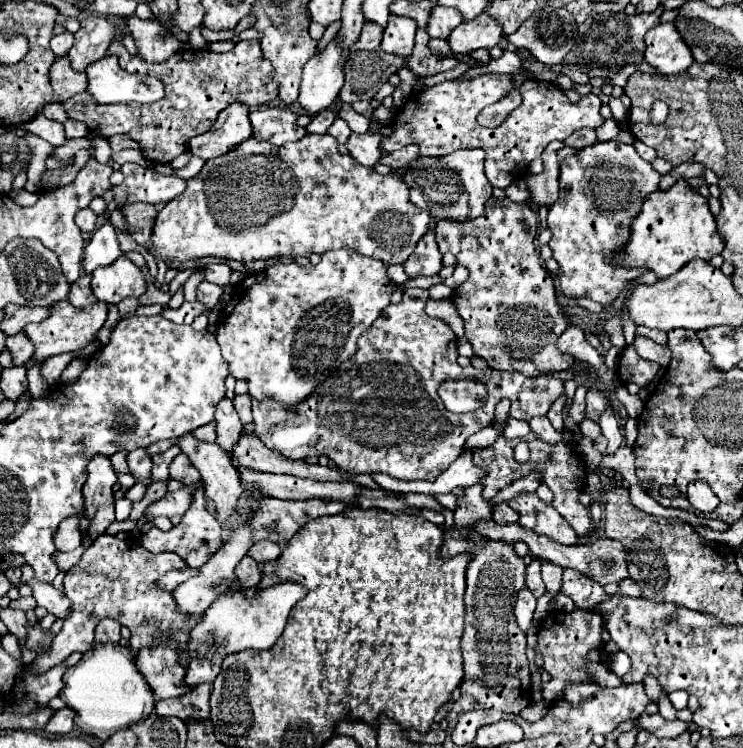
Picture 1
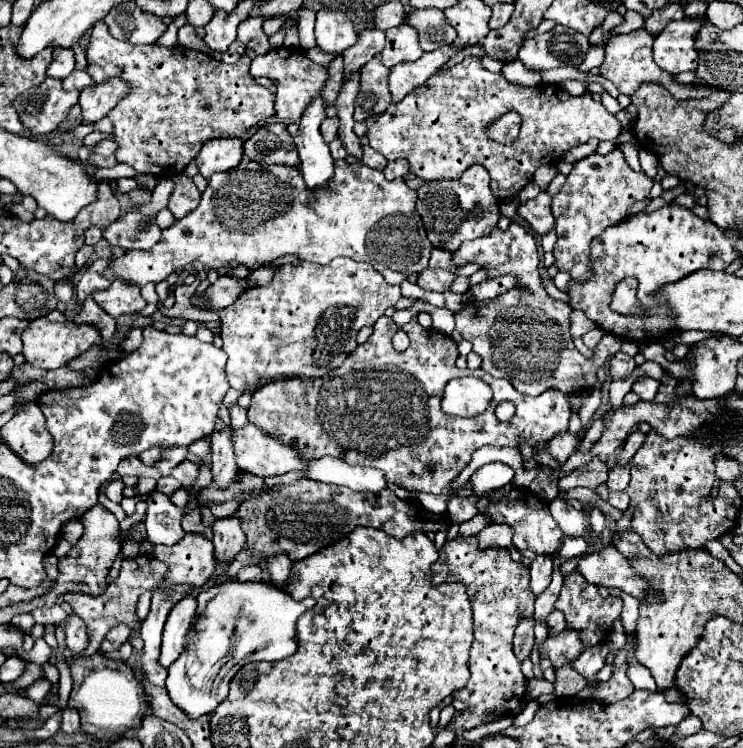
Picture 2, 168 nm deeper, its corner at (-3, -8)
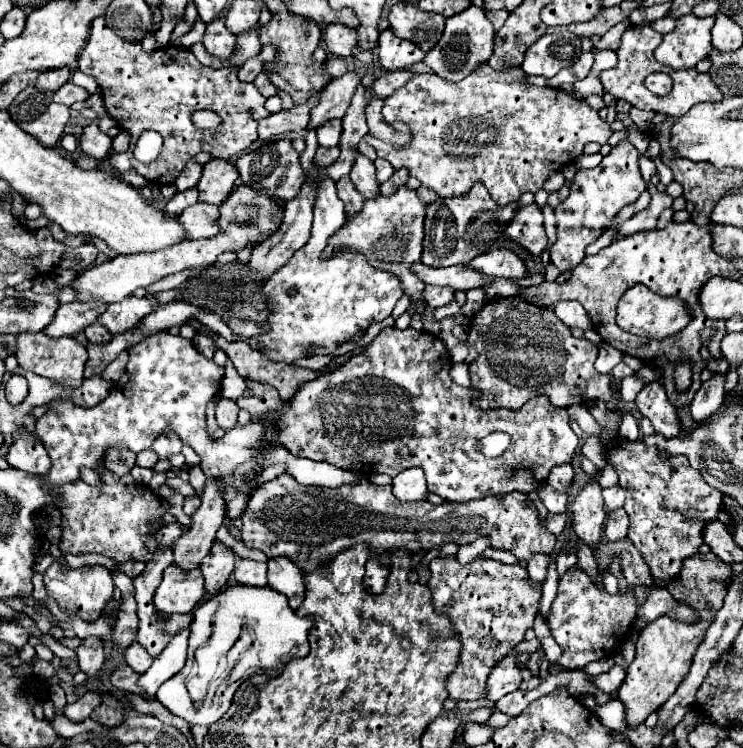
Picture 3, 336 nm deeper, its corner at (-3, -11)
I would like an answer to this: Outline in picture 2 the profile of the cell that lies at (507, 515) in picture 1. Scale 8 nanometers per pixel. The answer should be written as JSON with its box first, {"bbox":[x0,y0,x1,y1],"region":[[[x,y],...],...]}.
{"bbox":[477,523,511,547],"region":[[[491,523],[483,531],[477,533],[479,537],[479,547],[511,547],[511,527],[509,525],[499,525]]]}

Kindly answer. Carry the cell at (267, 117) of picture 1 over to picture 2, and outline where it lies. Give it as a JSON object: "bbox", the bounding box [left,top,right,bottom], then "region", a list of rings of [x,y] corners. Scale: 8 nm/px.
{"bbox":[245,123,299,165],"region":[[[267,123],[259,127],[247,141],[245,141],[245,155],[253,161],[271,165],[299,165],[299,155],[293,145],[293,137],[283,123]]]}

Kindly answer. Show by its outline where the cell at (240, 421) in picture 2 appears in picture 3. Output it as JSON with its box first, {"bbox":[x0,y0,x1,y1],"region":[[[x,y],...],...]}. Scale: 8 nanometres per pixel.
{"bbox":[215,398,239,430],"region":[[[221,398],[217,402],[217,410],[215,410],[215,420],[217,420],[217,426],[223,428],[223,430],[231,430],[237,422],[237,414],[239,414],[239,406],[233,402],[233,400],[227,400],[227,398]]]}

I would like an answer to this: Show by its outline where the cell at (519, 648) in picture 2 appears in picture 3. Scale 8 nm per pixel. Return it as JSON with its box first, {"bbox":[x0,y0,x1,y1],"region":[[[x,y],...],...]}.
{"bbox":[485,650,521,702],"region":[[[515,650],[505,656],[493,670],[491,670],[491,676],[487,680],[487,692],[485,692],[485,698],[491,700],[491,702],[497,702],[499,698],[503,698],[505,694],[509,692],[515,692],[521,684],[521,670],[517,668],[517,662],[515,662],[517,654]]]}

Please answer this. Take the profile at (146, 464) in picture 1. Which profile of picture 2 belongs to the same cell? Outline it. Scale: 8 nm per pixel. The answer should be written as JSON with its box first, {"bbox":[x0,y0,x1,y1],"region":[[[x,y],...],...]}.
{"bbox":[145,491,185,545],"region":[[[159,491],[147,493],[147,515],[145,515],[145,529],[147,529],[147,539],[151,543],[163,543],[163,545],[173,545],[177,543],[185,531],[181,529],[181,519],[183,519],[183,509],[175,507],[171,499]]]}

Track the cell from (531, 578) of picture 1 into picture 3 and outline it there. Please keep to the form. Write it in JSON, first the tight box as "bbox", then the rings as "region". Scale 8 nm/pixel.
{"bbox":[527,554,549,584],"region":[[[543,554],[531,556],[531,560],[527,564],[527,570],[529,570],[529,576],[531,576],[533,584],[543,584],[543,580],[547,576],[547,564],[549,564],[547,556],[543,556]]]}

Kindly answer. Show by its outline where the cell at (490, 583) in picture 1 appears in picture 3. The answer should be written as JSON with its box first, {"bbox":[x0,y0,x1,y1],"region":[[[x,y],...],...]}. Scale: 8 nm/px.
{"bbox":[427,556,541,700],"region":[[[455,556],[435,558],[429,570],[431,578],[427,586],[431,586],[435,612],[449,616],[453,632],[463,646],[459,664],[447,678],[447,692],[453,700],[477,700],[483,696],[489,670],[533,628],[541,586],[535,588],[535,584],[529,582],[527,570],[519,564],[507,566],[485,558],[477,558],[465,566],[459,564]]]}

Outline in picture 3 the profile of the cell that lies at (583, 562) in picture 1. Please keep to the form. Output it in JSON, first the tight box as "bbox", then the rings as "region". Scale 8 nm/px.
{"bbox":[635,586,699,622],"region":[[[637,586],[635,588],[635,596],[639,600],[639,616],[647,618],[649,622],[657,620],[659,616],[671,616],[679,622],[695,622],[699,620],[695,616],[695,610],[689,608],[687,604],[679,604],[667,588],[643,588],[643,586]]]}

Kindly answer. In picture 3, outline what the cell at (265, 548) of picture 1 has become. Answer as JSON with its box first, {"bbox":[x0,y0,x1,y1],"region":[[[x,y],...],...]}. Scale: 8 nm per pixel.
{"bbox":[269,556,305,610],"region":[[[285,556],[271,558],[269,562],[269,586],[281,594],[287,596],[289,606],[297,610],[305,598],[305,582],[303,572],[299,572],[299,566],[287,560]]]}

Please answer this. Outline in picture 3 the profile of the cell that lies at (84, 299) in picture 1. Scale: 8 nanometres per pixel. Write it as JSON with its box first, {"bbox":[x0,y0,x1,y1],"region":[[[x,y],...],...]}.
{"bbox":[85,322,111,344],"region":[[[99,322],[91,324],[87,330],[85,330],[85,336],[91,344],[105,344],[105,342],[111,342],[111,334],[107,332],[107,328],[103,328]]]}

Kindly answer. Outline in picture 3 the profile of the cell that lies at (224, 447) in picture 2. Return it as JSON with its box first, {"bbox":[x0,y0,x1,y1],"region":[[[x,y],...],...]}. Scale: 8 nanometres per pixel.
{"bbox":[171,478,225,572],"region":[[[207,478],[201,506],[191,516],[191,526],[171,544],[173,564],[185,572],[199,568],[201,560],[211,550],[215,532],[221,528],[223,518],[225,518],[225,504],[219,480]]]}

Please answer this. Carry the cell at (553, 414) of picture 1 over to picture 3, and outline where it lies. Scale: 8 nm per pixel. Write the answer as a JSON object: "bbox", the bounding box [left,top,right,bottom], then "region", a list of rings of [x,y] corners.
{"bbox":[547,464,573,492],"region":[[[563,464],[563,466],[555,466],[547,478],[547,484],[553,486],[553,490],[557,492],[567,492],[573,484],[573,468],[571,464]]]}

